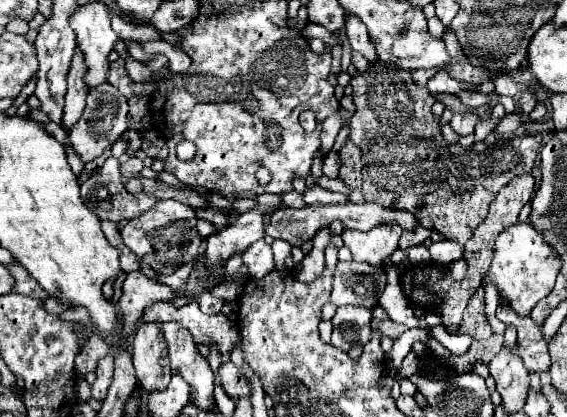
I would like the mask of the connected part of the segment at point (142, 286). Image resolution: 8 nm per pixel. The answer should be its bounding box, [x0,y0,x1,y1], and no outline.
[119,271,175,339]

